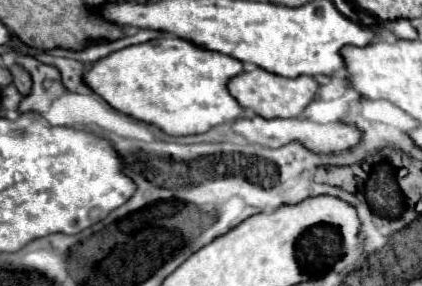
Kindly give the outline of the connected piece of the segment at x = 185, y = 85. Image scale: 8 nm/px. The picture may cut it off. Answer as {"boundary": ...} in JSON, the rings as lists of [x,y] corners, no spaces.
{"boundary":[[[166,34],[96,60],[86,68],[82,80],[114,110],[154,124],[170,136],[186,136],[206,132],[240,116],[242,106],[226,88],[226,82],[240,72],[242,62],[220,52],[198,48],[174,34]]]}

